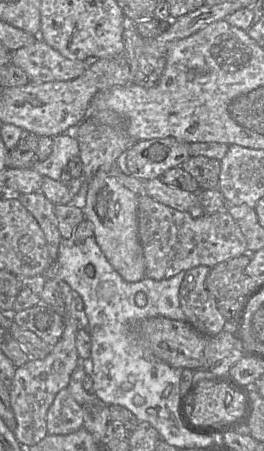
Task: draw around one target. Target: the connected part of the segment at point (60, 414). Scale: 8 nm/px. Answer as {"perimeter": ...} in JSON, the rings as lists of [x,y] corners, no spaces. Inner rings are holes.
{"perimeter":[[[68,388],[62,389],[47,412],[48,435],[68,435],[83,428],[83,425],[81,405],[73,398]]]}

